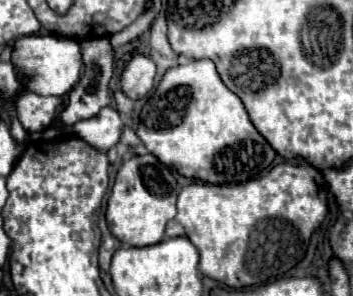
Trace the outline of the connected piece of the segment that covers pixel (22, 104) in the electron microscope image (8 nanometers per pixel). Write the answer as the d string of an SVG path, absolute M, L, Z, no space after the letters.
M23 90L17 98L17 116L27 132L41 132L55 122L61 106L63 98L59 96L39 96Z

